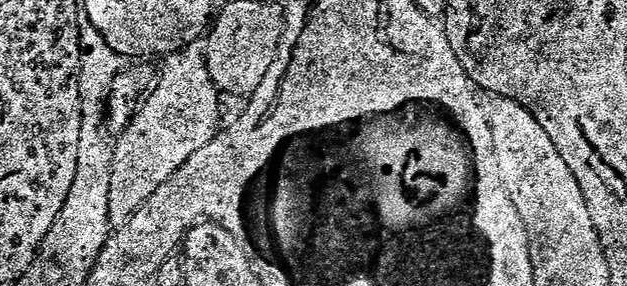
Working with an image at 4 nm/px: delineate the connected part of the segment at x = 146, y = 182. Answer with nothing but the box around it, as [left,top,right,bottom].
[109,37,221,229]

